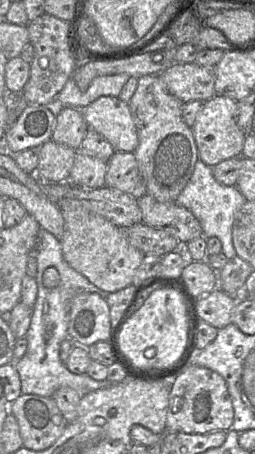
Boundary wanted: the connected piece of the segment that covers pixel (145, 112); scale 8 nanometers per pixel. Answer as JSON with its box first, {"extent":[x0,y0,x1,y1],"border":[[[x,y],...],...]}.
{"extent":[128,75,199,202],"border":[[[160,75],[139,77],[137,88],[128,103],[139,139],[134,156],[147,194],[159,202],[176,201],[199,159],[192,128],[182,118],[183,104],[169,93]]]}

